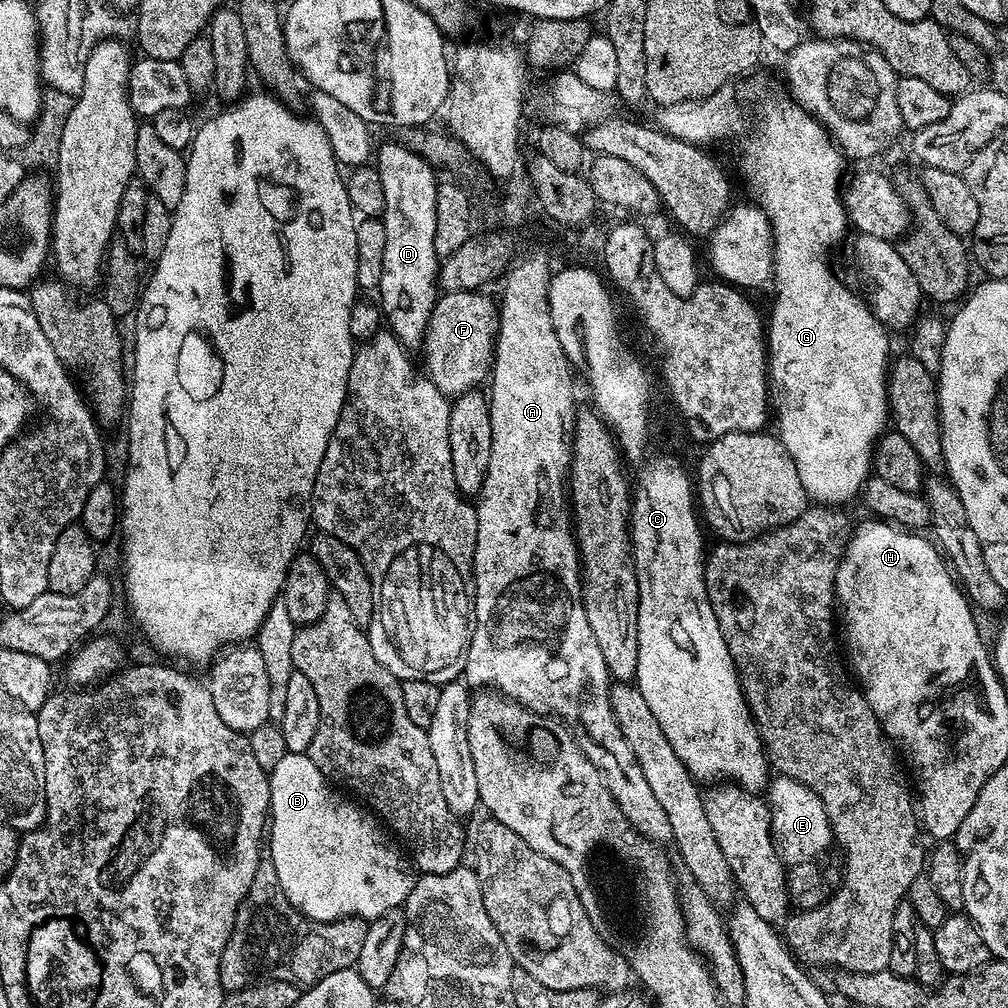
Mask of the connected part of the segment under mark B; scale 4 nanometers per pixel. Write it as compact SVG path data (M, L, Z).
M303 752L285 754L282 762L278 762L278 766L274 766L270 773L268 785L270 839L266 848L267 851L268 848L272 851L270 859L286 898L303 916L310 920L319 920L321 924L345 918L371 922L403 906L412 889L414 876L404 869L399 854L388 845L389 833L371 811L365 810L359 803L337 791L324 777L322 770L318 770L318 766L314 766L311 758Z

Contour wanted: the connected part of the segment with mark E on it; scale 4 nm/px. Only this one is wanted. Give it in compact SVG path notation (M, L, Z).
M777 775L766 789L766 799L772 812L772 834L785 865L819 861L819 856L828 847L833 847L834 837L828 815L814 790L789 776Z

